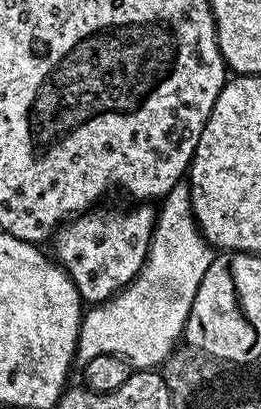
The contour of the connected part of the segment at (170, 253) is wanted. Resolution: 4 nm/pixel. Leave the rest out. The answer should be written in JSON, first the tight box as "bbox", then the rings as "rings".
{"bbox":[75,184,217,371],"rings":[[[190,184],[174,185],[160,205],[163,206],[158,206],[155,214],[155,230],[139,274],[108,301],[92,304],[79,322],[75,361],[80,366],[97,359],[97,355],[117,355],[136,370],[151,371],[162,366],[180,344],[197,287],[201,287],[201,279],[217,253],[195,222]]]}

